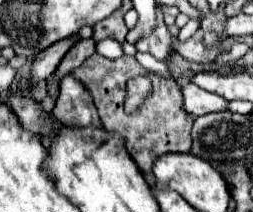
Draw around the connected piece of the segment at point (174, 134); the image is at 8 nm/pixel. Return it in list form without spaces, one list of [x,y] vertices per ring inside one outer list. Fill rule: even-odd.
[[[94,53],[86,63],[82,63],[78,69],[70,73],[74,79],[78,79],[86,89],[90,87],[90,95],[94,99],[94,105],[98,109],[100,121],[108,133],[118,133],[130,157],[134,163],[140,167],[142,173],[150,175],[152,165],[160,155],[166,153],[188,153],[192,139],[190,139],[190,129],[192,121],[186,111],[182,111],[182,93],[180,87],[176,85],[174,79],[160,77],[152,71],[146,71],[134,57],[120,57],[120,59],[106,59],[98,53]],[[132,77],[148,77],[152,81],[152,93],[146,97],[146,103],[140,103],[138,111],[126,113],[124,111],[124,99],[126,99],[126,83]]]

